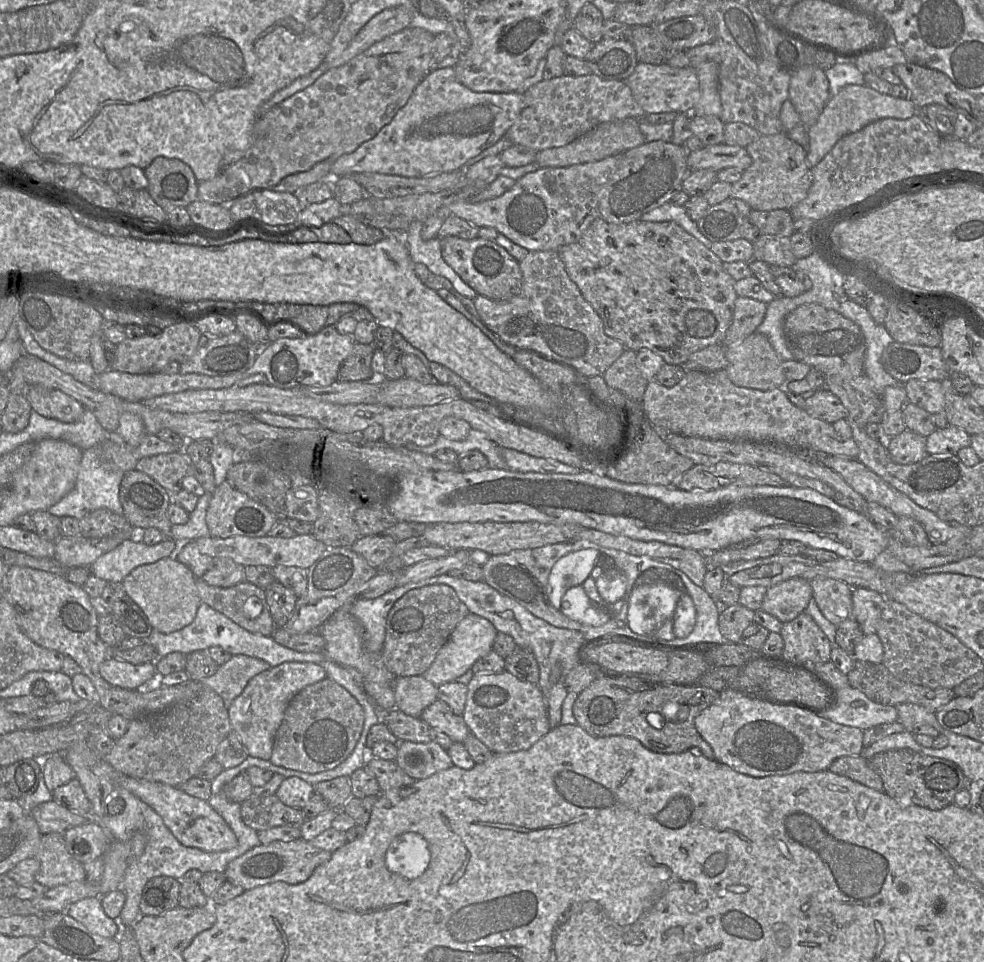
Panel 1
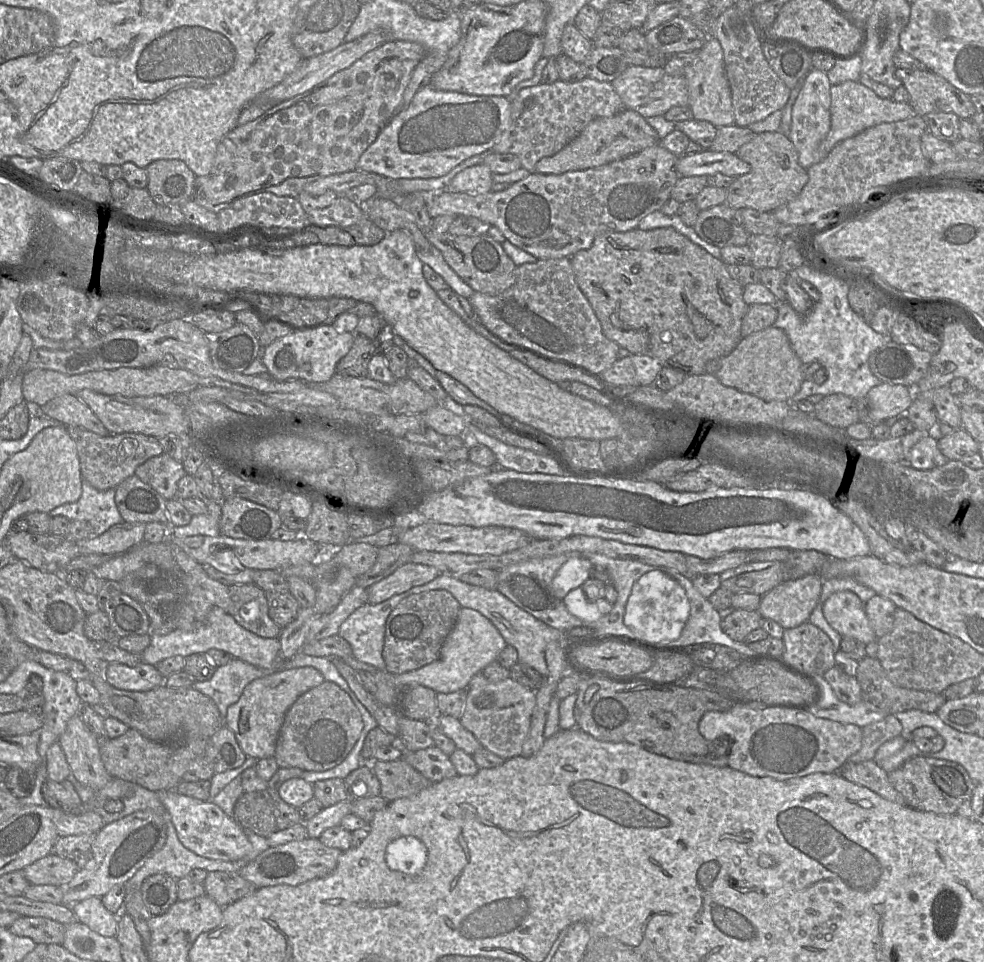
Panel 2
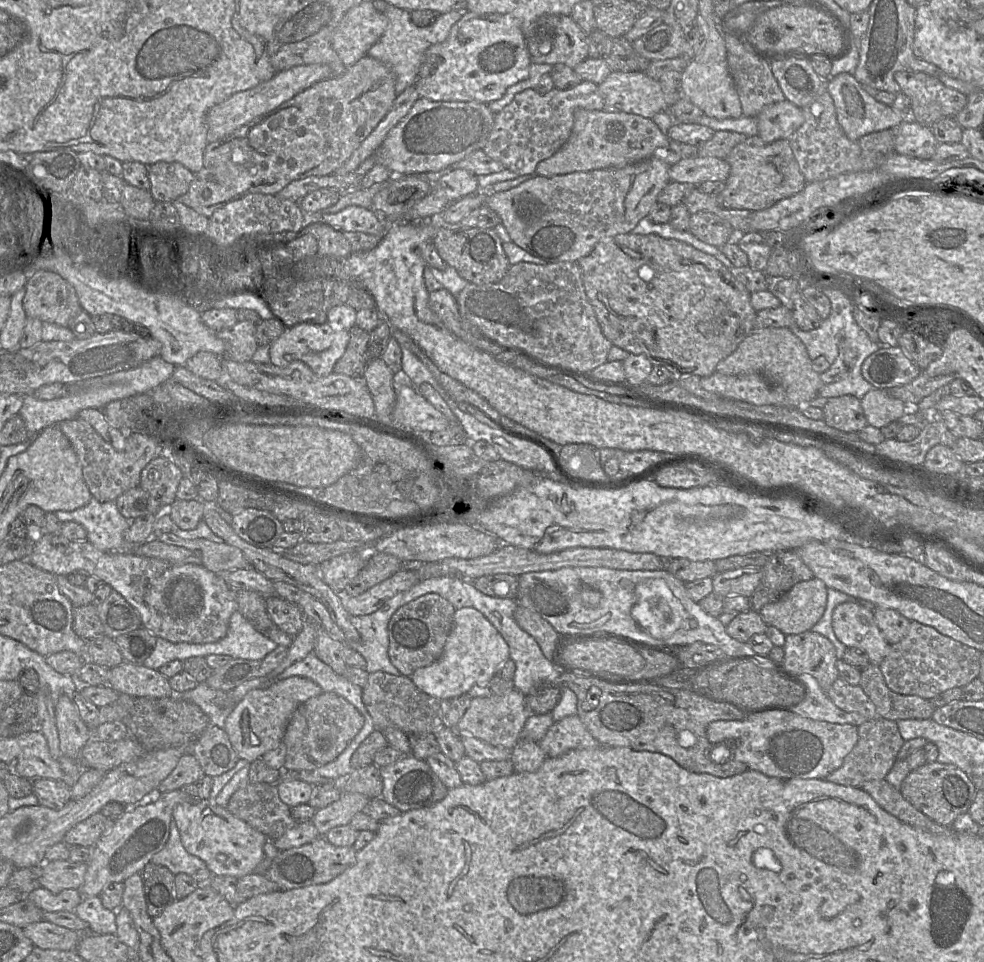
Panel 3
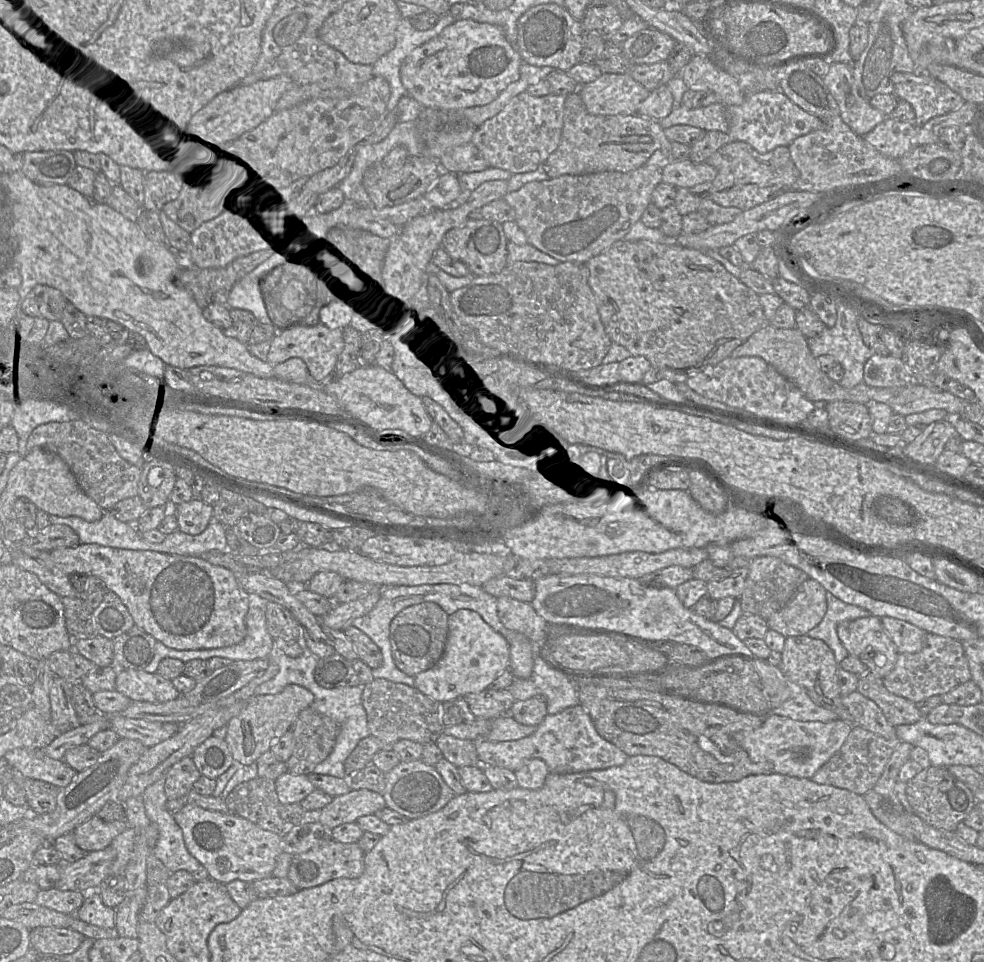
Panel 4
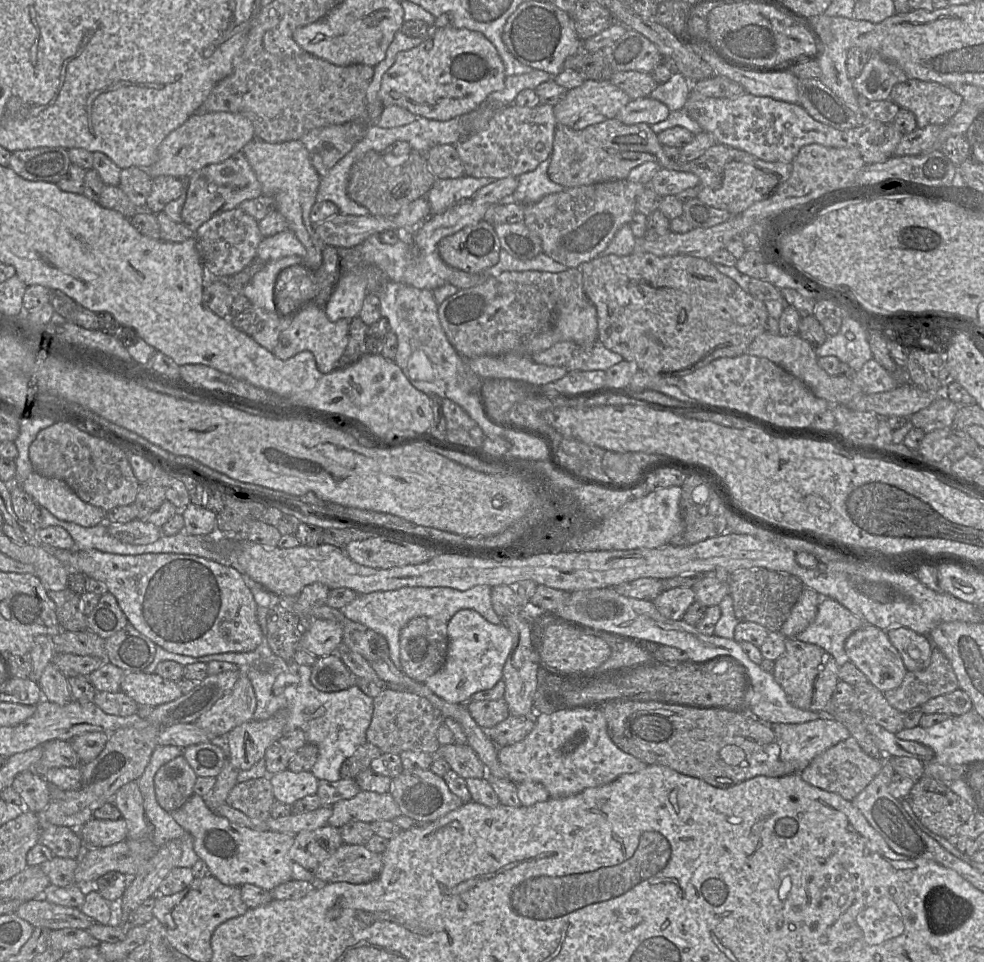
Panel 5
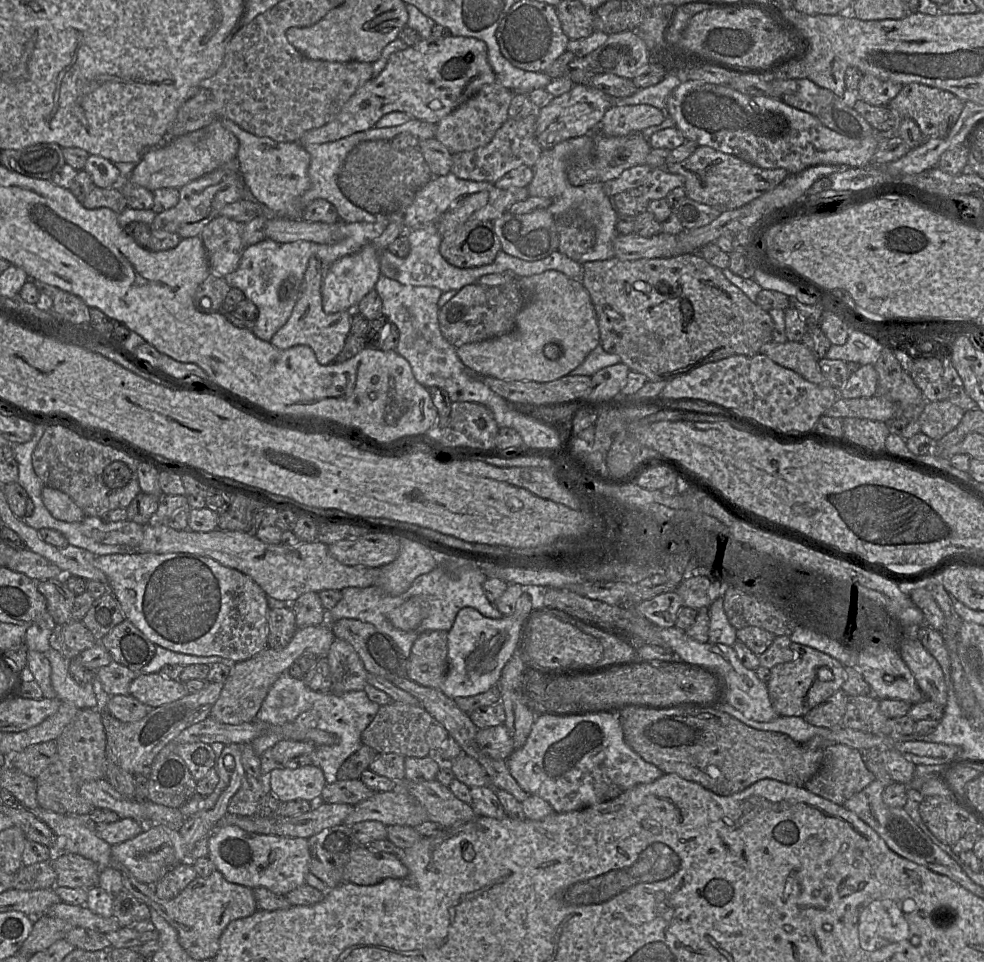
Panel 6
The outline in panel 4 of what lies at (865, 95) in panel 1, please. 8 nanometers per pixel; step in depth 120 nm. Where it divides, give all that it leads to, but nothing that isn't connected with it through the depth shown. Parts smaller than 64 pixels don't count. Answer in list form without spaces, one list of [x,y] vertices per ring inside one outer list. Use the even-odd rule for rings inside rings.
[[[830,63],[823,81],[838,103],[840,117],[857,135],[865,136],[887,118],[869,103],[869,99],[861,96],[854,80],[852,65]]]

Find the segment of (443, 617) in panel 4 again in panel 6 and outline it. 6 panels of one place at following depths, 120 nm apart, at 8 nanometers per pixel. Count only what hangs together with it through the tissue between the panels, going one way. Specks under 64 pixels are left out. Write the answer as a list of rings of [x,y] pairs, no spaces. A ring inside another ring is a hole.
[[[435,630],[418,636],[407,659],[407,678],[424,687],[440,688],[448,672],[447,633]]]

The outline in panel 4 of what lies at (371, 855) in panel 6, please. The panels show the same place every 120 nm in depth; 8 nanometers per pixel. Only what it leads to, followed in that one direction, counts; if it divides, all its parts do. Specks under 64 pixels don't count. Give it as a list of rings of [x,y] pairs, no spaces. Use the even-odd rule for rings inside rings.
[[[329,840],[307,852],[293,855],[287,878],[299,889],[312,888],[337,878],[357,878],[364,871],[365,852],[357,842]]]

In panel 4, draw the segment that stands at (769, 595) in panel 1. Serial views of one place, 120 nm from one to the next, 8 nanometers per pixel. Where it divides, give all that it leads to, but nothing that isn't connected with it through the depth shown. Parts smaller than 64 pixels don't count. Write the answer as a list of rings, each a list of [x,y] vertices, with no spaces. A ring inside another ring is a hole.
[[[808,578],[791,600],[766,622],[769,630],[784,637],[806,635],[824,618],[827,591],[817,581]]]

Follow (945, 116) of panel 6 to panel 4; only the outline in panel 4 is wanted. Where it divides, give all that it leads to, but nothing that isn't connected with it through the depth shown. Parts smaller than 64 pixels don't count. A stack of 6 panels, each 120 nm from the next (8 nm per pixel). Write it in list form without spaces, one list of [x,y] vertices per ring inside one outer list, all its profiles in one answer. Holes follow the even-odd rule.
[[[896,72],[891,80],[894,94],[913,106],[917,126],[956,110],[966,102],[960,94],[926,72]]]

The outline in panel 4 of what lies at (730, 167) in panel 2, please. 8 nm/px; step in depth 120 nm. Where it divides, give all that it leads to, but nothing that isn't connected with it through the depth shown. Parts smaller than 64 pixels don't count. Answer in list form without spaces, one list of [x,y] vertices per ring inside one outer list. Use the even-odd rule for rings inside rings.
[[[690,159],[674,160],[661,169],[662,182],[676,188],[691,188],[715,179],[717,170],[706,162],[694,163]]]

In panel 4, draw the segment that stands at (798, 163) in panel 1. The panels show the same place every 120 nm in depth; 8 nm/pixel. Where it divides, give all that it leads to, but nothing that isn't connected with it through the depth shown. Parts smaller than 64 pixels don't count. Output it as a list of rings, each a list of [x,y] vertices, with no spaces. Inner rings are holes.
[[[732,141],[718,149],[705,162],[717,170],[712,181],[710,199],[720,206],[736,207],[741,211],[794,189],[799,177],[799,170],[791,158],[788,146],[778,146],[769,152],[759,153],[746,142]]]

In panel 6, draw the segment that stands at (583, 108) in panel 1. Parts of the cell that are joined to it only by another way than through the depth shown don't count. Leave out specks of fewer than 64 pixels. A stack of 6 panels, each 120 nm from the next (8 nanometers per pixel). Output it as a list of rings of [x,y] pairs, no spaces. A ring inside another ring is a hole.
[[[537,110],[521,119],[508,118],[487,145],[452,154],[451,173],[462,180],[488,182],[494,185],[513,169],[520,166],[532,168],[543,151],[535,137],[536,119]]]

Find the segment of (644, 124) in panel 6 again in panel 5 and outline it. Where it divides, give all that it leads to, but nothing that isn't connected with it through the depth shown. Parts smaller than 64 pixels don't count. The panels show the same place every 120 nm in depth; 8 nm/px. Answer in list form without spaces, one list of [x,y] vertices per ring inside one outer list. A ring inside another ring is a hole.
[[[644,97],[631,100],[620,109],[615,118],[626,125],[653,125],[666,120],[670,112],[664,103],[651,97]]]

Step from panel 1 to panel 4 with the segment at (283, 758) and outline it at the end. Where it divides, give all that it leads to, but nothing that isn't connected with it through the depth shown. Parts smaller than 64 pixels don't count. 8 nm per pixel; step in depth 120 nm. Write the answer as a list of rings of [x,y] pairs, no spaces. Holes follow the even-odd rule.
[[[311,707],[302,710],[291,728],[295,747],[291,757],[286,762],[287,771],[303,775],[313,773],[315,767],[332,752],[339,731],[339,725],[331,718],[316,712]]]

